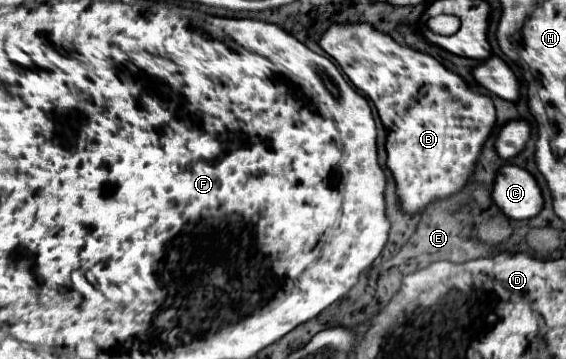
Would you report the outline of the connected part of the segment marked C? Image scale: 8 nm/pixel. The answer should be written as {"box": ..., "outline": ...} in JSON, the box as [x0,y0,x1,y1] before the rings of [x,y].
{"box":[491,165,543,219],"outline":[[[517,165],[499,167],[491,199],[509,219],[531,219],[543,207],[543,195],[535,177]]]}

